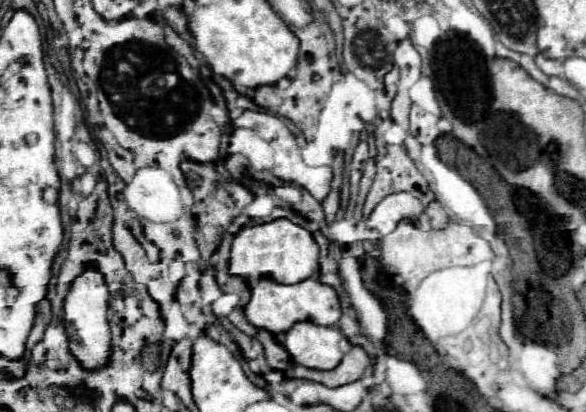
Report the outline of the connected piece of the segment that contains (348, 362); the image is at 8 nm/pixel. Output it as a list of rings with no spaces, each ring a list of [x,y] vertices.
[[[353,346],[345,358],[341,360],[341,364],[333,370],[309,370],[305,366],[295,366],[295,378],[305,378],[305,380],[313,380],[313,382],[321,382],[329,388],[337,388],[343,384],[351,384],[355,380],[359,380],[365,372],[365,368],[369,366],[369,356],[361,346]]]

